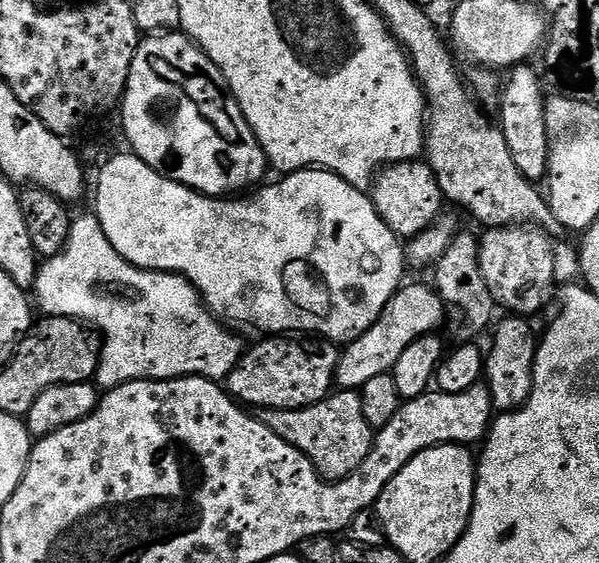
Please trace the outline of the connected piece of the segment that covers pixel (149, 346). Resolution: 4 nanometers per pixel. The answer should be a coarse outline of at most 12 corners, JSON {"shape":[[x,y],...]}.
{"shape":[[75,215],[32,296],[102,331],[96,384],[225,381],[244,344]]}

